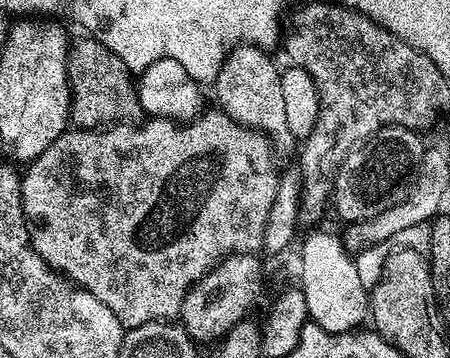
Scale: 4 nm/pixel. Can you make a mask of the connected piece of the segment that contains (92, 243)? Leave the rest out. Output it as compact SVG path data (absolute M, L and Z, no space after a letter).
M219 108L205 109L189 122L179 124L170 118L149 117L144 121L139 124L108 124L99 129L69 128L62 136L58 136L58 140L54 140L54 144L50 144L50 148L46 148L46 152L42 152L42 156L27 163L25 170L28 171L23 171L20 183L25 215L33 223L44 222L40 230L31 231L32 247L46 259L53 270L63 272L69 282L98 296L98 300L102 300L102 304L106 304L106 308L110 308L114 316L120 318L125 328L175 319L192 283L197 282L207 270L218 265L229 254L259 251L264 245L266 216L270 216L270 204L274 204L274 192L278 192L281 175L281 171L276 170L278 155L272 149L268 135L263 130L238 124Z

